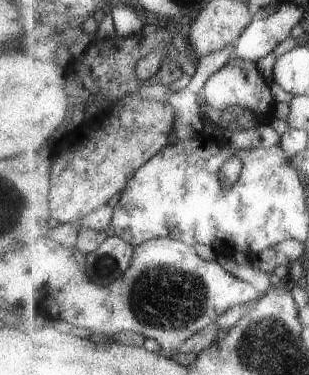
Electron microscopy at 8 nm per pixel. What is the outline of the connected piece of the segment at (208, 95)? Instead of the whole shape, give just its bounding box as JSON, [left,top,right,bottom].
[202,57,276,125]

